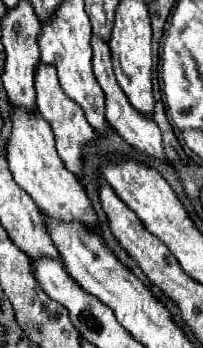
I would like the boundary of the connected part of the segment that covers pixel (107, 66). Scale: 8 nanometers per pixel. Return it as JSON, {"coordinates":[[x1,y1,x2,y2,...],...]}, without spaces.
{"coordinates":[[92,36,92,50,94,50,94,56,92,56,94,74,96,74,98,84,100,84,102,90,104,90,104,96,106,96,106,120,110,122,110,126,112,126,134,150,138,150,138,152,144,154,144,156,150,156,150,158,156,158,156,160,164,160,164,162,166,162,160,128,156,126,156,122,154,122,152,118,146,118,146,116,142,116,140,112,136,112,136,110,132,108,132,104,128,102,126,94,122,92,122,88,118,86,118,82,116,82,116,78,114,78,114,72,112,72,112,62,110,62,110,48,108,48,108,44,106,44,100,36]]}

